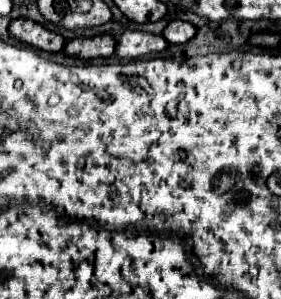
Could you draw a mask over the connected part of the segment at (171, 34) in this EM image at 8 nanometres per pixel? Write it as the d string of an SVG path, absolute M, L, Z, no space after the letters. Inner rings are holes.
M171 20L163 30L163 38L169 44L185 44L193 36L195 36L195 26L191 26L189 22L183 22L183 20Z

